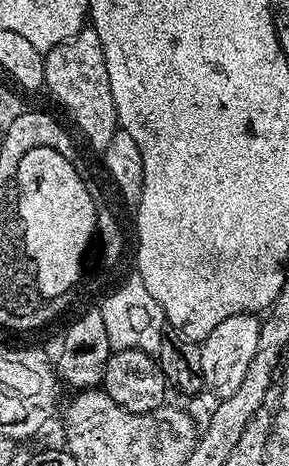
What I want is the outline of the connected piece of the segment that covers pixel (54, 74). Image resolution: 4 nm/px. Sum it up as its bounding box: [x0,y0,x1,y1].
[45,29,119,153]

